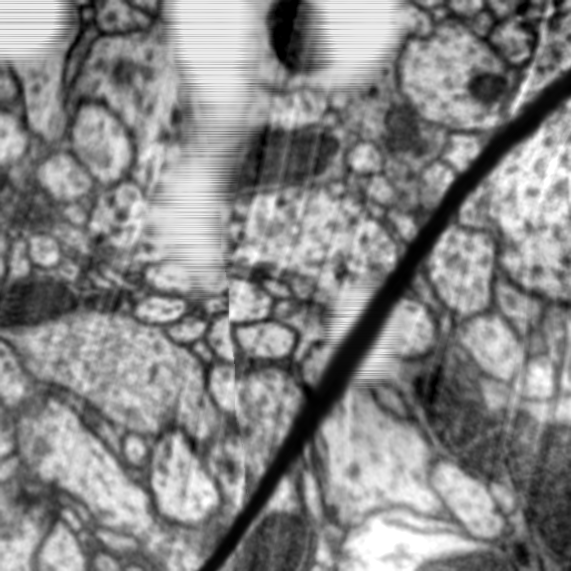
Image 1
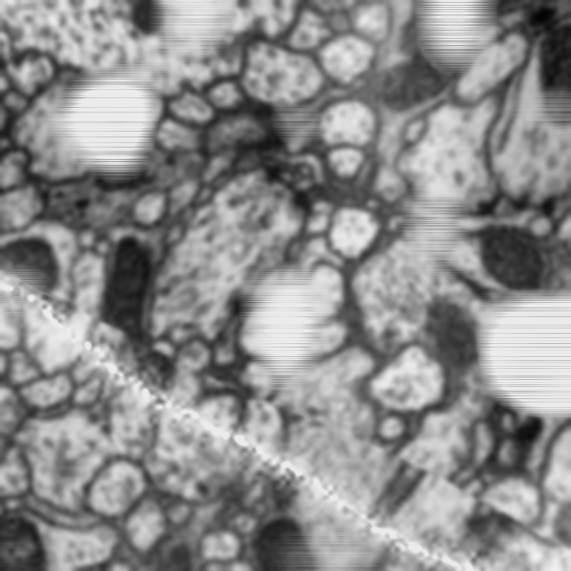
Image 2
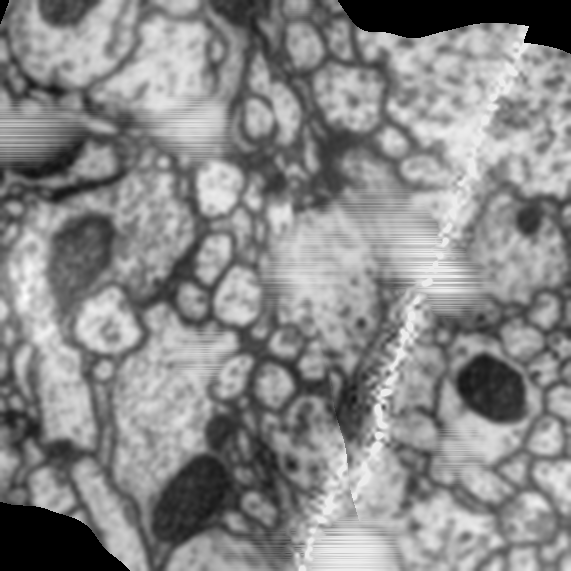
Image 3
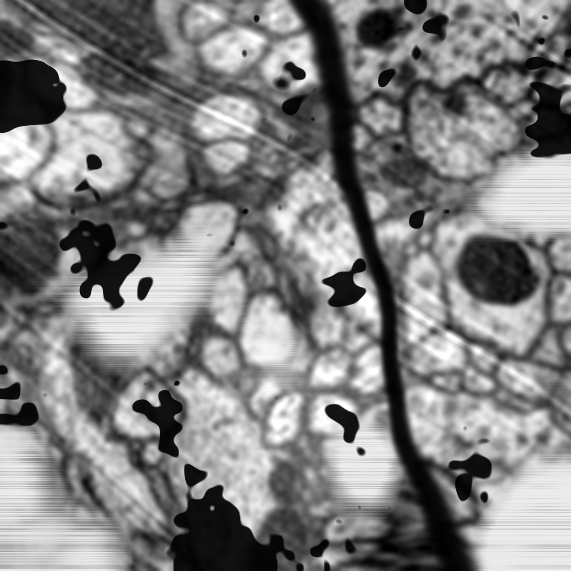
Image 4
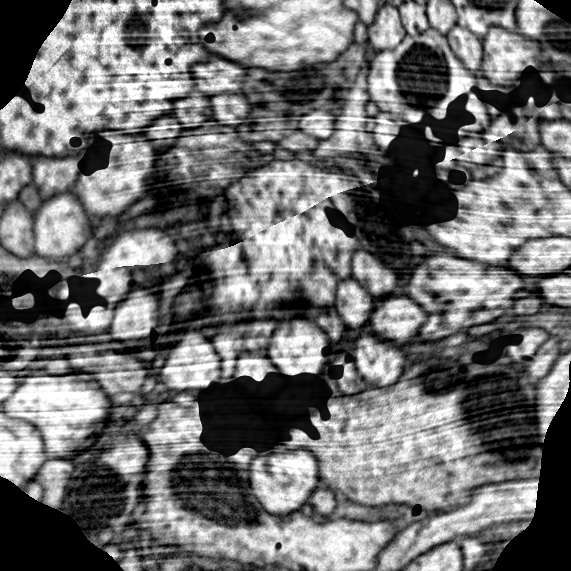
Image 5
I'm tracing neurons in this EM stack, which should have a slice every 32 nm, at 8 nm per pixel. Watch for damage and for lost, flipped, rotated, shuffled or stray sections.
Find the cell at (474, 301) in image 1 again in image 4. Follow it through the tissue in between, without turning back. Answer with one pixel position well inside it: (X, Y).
(308, 63)

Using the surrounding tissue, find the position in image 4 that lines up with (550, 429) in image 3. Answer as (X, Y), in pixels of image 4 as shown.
(566, 290)

